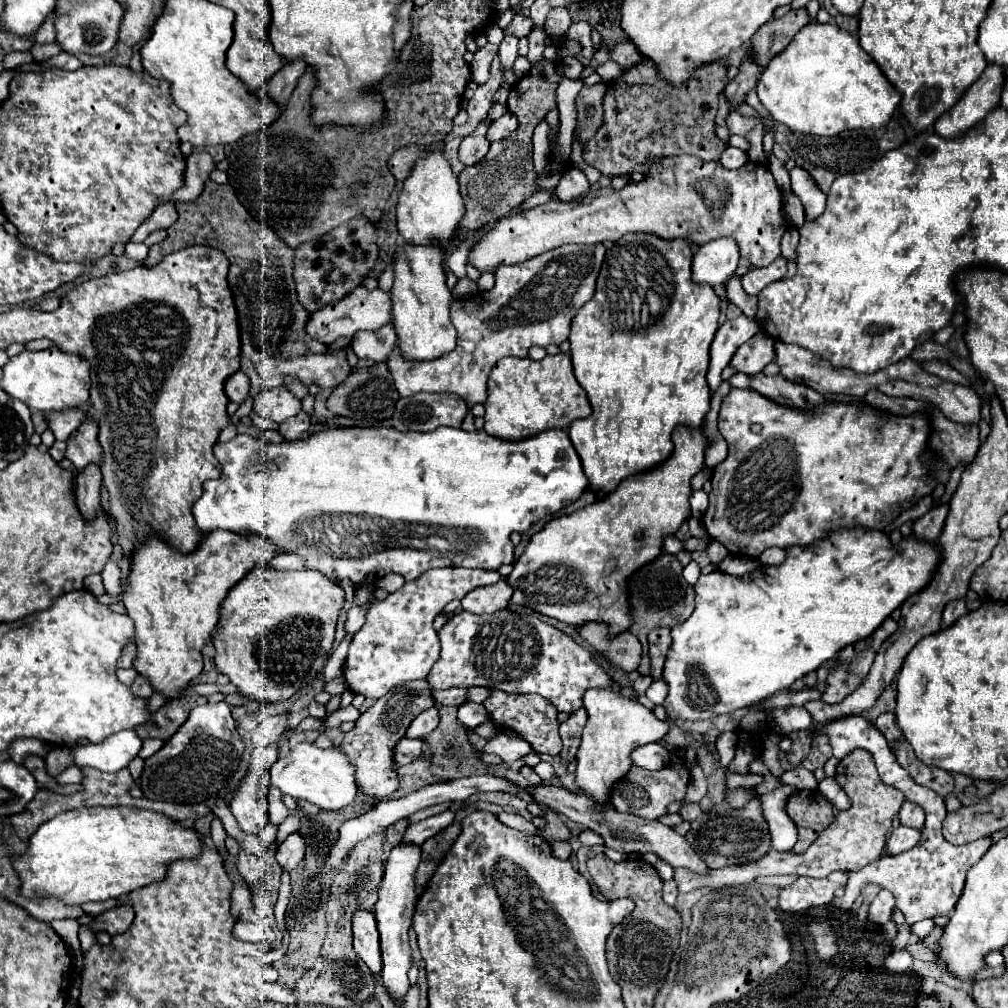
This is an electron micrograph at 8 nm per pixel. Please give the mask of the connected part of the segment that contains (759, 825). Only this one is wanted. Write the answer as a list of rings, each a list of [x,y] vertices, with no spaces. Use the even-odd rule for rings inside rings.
[[[752,797],[752,801],[748,801],[744,809],[704,813],[696,821],[692,821],[692,829],[688,831],[686,839],[696,849],[696,853],[708,863],[710,869],[758,861],[770,851],[770,831],[762,815],[760,797]]]

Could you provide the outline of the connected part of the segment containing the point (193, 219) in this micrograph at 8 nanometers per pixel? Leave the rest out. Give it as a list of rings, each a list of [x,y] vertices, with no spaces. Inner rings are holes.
[[[208,181],[202,195],[192,203],[176,205],[178,219],[168,227],[168,237],[162,243],[150,247],[144,267],[158,265],[168,253],[190,245],[208,245],[222,251],[230,261],[228,285],[234,295],[242,355],[254,363],[276,357],[290,359],[310,353],[324,353],[326,345],[312,339],[306,333],[310,313],[296,299],[296,285],[292,281],[292,257],[294,251],[284,245],[272,229],[254,217],[240,205],[232,185],[218,185]]]

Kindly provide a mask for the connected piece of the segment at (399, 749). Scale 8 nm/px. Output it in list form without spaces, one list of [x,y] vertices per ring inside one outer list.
[[[404,737],[398,745],[396,745],[396,765],[408,765],[414,759],[418,759],[422,753],[422,739],[408,739]]]

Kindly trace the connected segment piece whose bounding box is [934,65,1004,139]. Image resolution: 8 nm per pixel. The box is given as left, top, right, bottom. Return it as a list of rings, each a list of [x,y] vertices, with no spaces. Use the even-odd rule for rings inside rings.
[[[988,65],[982,77],[964,93],[964,97],[948,111],[940,121],[936,121],[934,131],[944,137],[960,137],[968,133],[968,129],[976,127],[994,111],[1000,101],[1000,89],[1004,85],[1004,73],[996,65]]]

